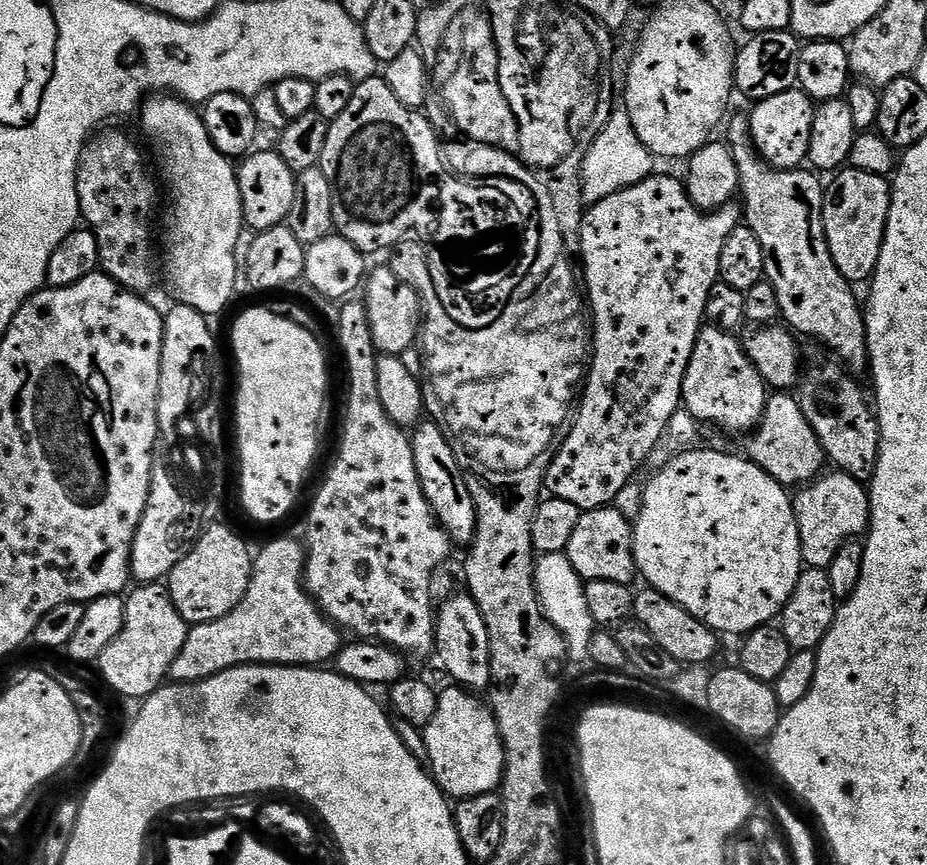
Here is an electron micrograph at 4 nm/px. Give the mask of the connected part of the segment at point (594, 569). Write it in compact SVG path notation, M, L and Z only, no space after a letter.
M616 506L607 508L596 508L592 512L584 512L581 515L574 535L570 538L566 553L570 562L573 564L574 570L580 575L584 582L589 580L601 580L602 582L622 582L631 585L632 579L637 579L636 559L634 558L634 550L632 549L632 530L634 524L631 519L628 520L622 513L616 509Z

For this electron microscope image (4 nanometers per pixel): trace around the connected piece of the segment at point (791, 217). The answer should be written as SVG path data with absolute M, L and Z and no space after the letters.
M742 114L730 120L726 140L740 175L739 195L744 196L742 216L764 251L764 274L767 283L774 286L774 294L778 294L783 323L793 333L825 344L845 369L856 374L867 373L868 335L862 304L852 293L853 285L834 266L828 249L824 233L826 188L823 183L820 185L821 177L811 171L772 167L752 147L748 116Z

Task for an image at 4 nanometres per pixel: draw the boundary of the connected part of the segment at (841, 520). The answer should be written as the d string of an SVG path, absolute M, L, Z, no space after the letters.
M839 470L825 471L795 493L792 509L798 522L800 558L809 568L827 570L838 550L846 543L863 537L872 521L870 492L861 481Z

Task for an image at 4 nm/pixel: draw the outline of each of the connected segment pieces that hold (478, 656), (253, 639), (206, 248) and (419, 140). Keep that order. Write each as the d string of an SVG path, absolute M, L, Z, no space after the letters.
M467 591L457 596L448 596L439 601L436 609L436 646L434 656L440 659L444 672L453 685L467 688L473 694L480 694L493 683L490 662L490 634L478 610L476 600Z
M272 540L261 552L257 551L252 561L250 586L242 602L238 602L238 606L234 606L234 610L226 614L226 618L189 627L186 642L178 658L174 658L172 663L171 679L181 684L193 684L224 672L227 668L241 668L243 664L324 666L327 665L327 660L328 663L335 661L336 654L342 647L342 632L309 596L304 582L305 559L305 545L296 540Z
M152 94L143 101L138 117L140 116L140 124L144 127L144 132L148 135L148 140L152 143L152 148L156 151L157 158L160 159L160 168L164 171L164 180L168 183L168 196L172 199L172 205L168 208L168 257L164 260L165 266L168 267L168 284L172 287L173 294L177 296L175 299L179 303L198 310L203 316L215 318L236 296L236 291L234 290L234 249L238 246L238 234L242 234L242 230L246 225L244 223L244 211L242 210L240 177L237 169L234 167L233 161L229 157L223 156L214 146L214 142L204 125L203 115L197 109L195 112L192 108L195 107L189 101L181 100L175 94Z
M375 75L356 84L350 106L346 106L346 110L329 123L326 146L318 166L332 183L335 231L360 252L371 254L383 248L395 249L409 239L412 228L424 228L428 220L436 220L436 212L432 212L432 216L424 212L424 204L428 204L428 200L436 200L436 196L432 196L432 184L428 184L428 192L424 192L424 176L428 176L428 172L440 172L446 160L440 156L440 140L424 114L423 111L402 106L388 83Z

